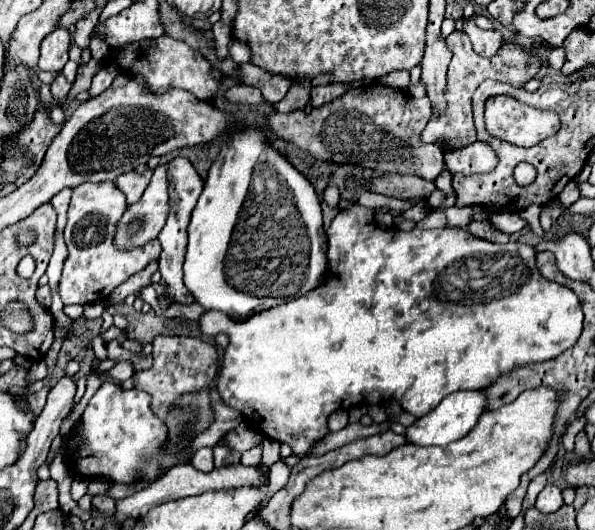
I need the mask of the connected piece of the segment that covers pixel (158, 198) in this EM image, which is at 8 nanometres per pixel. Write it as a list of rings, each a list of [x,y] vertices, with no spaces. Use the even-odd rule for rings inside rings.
[[[160,163],[154,169],[152,181],[146,187],[142,199],[126,209],[124,219],[120,219],[118,223],[118,233],[116,233],[118,247],[134,249],[134,247],[142,247],[144,243],[157,238],[170,213],[170,205],[168,205],[168,185],[170,183],[168,183],[166,169],[168,167]],[[134,219],[142,219],[142,227],[136,234],[129,235],[128,225]]]

